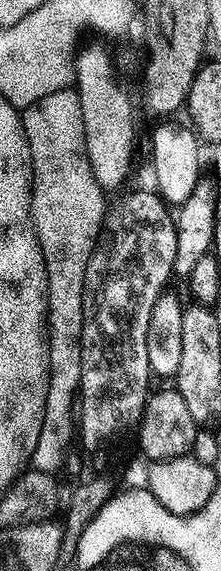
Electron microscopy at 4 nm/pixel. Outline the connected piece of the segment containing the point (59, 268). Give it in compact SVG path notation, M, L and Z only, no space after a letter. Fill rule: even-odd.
M77 89L61 90L36 100L27 110L21 111L22 127L28 136L32 185L30 188L30 215L34 231L38 233L38 243L46 265L46 347L48 348L48 396L44 404L44 424L36 444L32 459L33 469L45 474L57 475L58 469L66 462L70 441L76 438L76 395L80 384L80 344L84 328L84 272L94 247L100 241L104 229L104 219L108 209L107 195L102 185L92 176L87 162L86 141L84 140L84 116L80 113Z

